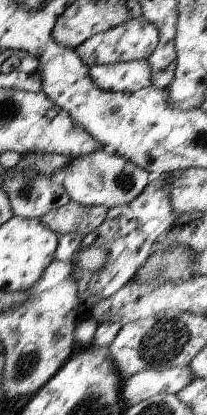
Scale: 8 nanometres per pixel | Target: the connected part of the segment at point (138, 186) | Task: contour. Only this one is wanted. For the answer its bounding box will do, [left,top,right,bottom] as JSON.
[58,148,149,210]

